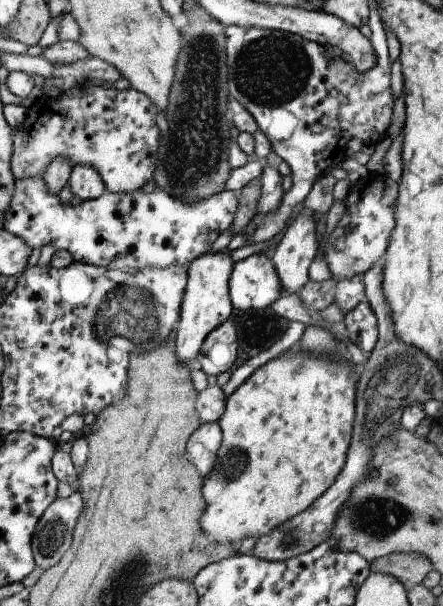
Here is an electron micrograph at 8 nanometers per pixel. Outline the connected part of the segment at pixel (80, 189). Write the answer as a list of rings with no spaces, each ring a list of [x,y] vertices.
[[[74,165],[71,167],[67,185],[72,195],[83,201],[98,199],[104,193],[102,178],[88,165]]]

